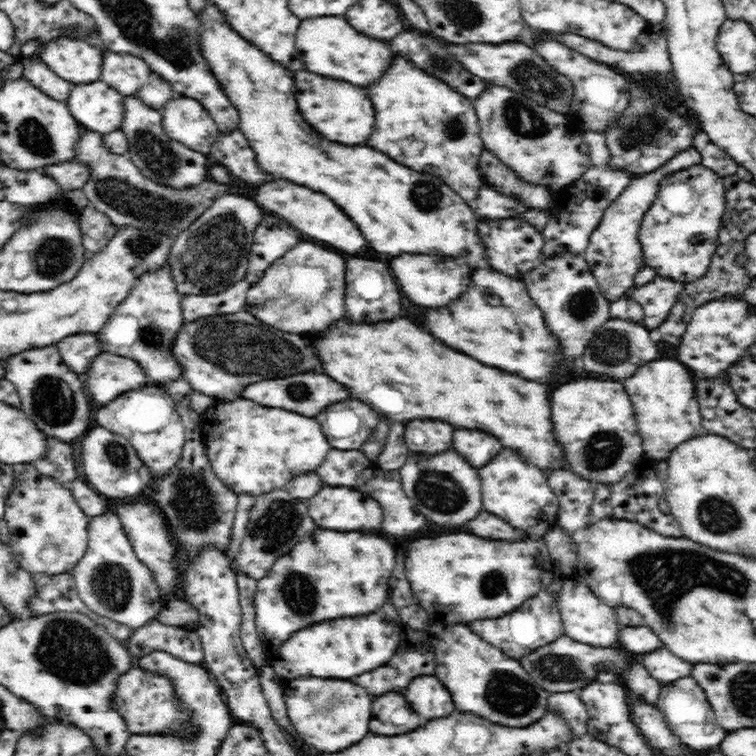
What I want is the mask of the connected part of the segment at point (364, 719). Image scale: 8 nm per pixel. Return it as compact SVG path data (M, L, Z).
M302 676L288 682L283 701L290 721L304 742L324 752L344 752L368 736L368 720L372 710L370 694L352 680L332 680Z

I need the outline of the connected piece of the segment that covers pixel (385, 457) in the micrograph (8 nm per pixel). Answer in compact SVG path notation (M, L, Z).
M392 422L390 430L388 430L388 438L384 443L383 451L374 461L379 468L385 471L399 470L405 465L406 459L410 455L407 444L404 440L404 426L400 422Z

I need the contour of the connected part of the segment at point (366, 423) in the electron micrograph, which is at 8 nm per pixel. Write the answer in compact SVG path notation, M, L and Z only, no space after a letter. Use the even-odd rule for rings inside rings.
M350 398L326 406L318 414L318 420L324 424L324 432L328 432L328 440L332 440L334 448L351 451L360 450L382 422L380 414L370 406Z

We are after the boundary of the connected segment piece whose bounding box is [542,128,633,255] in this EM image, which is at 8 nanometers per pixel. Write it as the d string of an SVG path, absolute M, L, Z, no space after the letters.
M588 128L588 130L582 130L581 134L582 140L590 147L591 164L583 176L570 185L561 187L556 201L553 202L549 217L542 228L546 240L544 255L560 253L566 249L584 254L589 246L592 232L596 230L602 211L626 188L629 180L633 177L624 175L624 173L608 171L607 148L605 148L601 132L595 132Z

